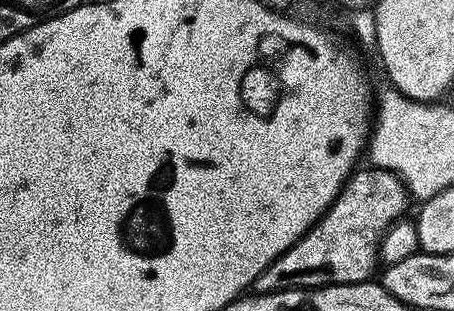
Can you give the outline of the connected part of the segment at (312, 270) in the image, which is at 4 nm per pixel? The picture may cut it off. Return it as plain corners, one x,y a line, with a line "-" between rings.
379,167
356,169
335,198
335,202
316,220
314,226
310,226
280,258
273,260
265,272
255,280
254,289
260,294
268,294
274,290
289,290
292,288
310,288
313,286
332,286
333,284
353,284
354,282
366,282
377,267
378,246
384,232
398,221
406,213
409,195
406,186
395,174

